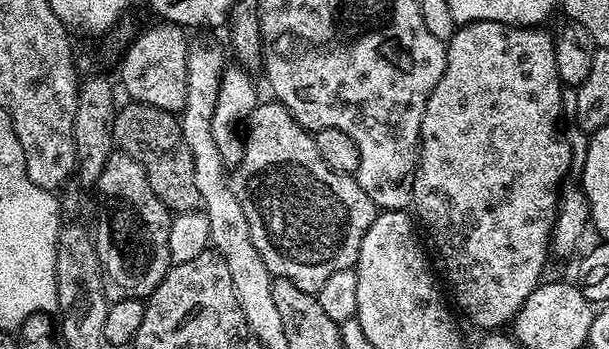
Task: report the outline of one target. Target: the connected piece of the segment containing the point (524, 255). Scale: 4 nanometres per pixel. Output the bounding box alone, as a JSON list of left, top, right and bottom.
[412,21,572,331]

